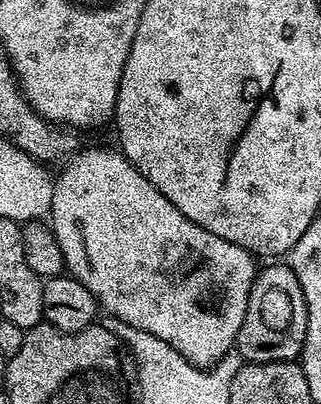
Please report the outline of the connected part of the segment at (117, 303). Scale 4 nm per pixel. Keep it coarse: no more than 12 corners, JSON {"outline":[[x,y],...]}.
{"outline":[[122,152],[49,214],[66,272],[189,363],[236,348],[256,258]]}

